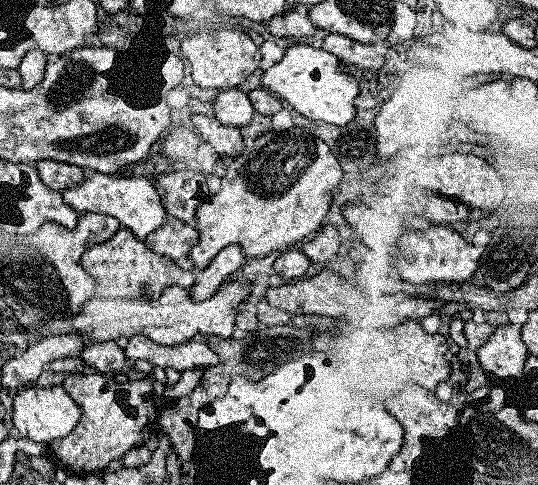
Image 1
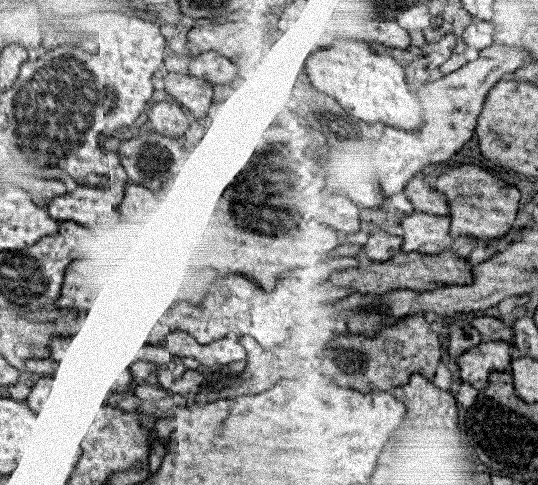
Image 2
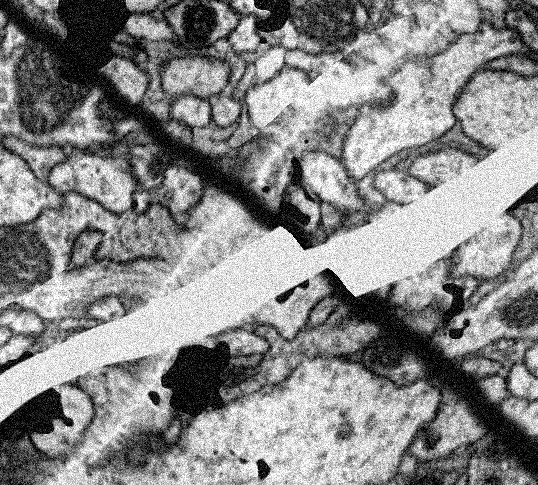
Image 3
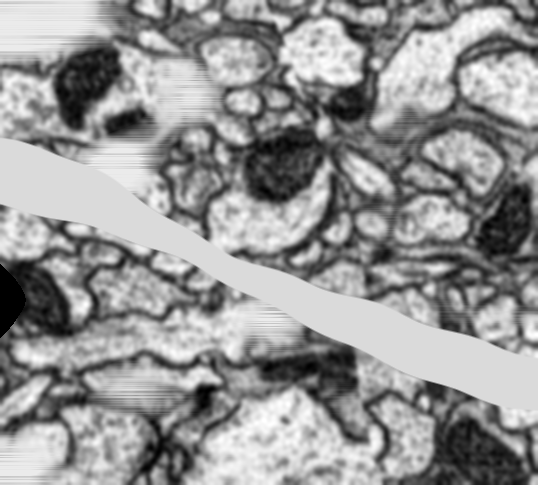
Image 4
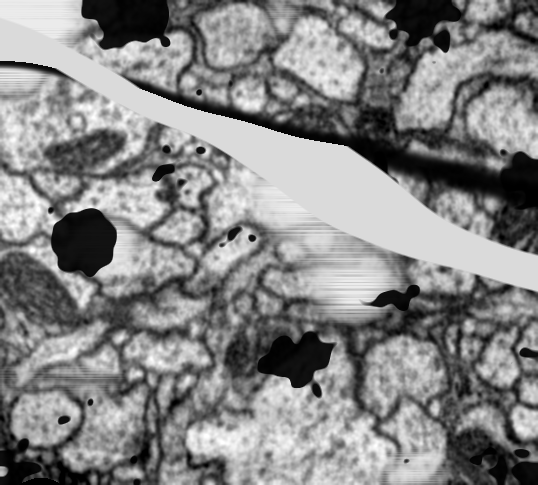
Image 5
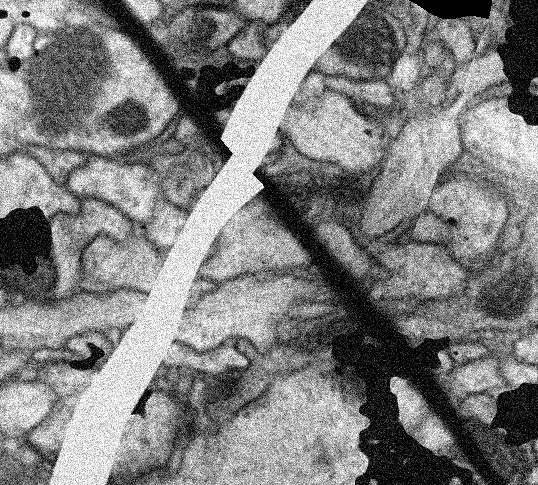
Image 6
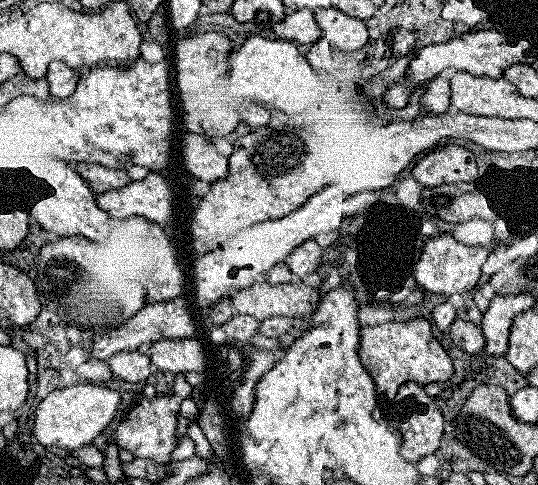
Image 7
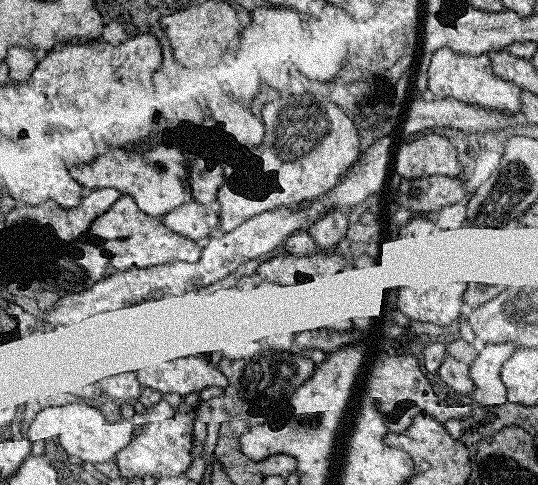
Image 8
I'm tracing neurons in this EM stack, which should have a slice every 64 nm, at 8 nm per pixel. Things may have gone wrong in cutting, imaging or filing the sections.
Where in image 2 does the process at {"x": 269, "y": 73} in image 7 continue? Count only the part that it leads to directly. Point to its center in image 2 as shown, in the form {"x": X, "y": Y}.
{"x": 371, "y": 85}

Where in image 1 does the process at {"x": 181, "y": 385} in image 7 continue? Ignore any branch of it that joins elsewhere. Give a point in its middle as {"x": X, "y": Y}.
{"x": 115, "y": 417}

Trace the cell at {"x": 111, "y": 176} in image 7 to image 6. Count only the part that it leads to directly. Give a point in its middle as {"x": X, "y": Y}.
{"x": 59, "y": 164}

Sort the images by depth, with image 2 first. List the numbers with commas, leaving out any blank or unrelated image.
2, 3, 6, 4, 1, 5, 8, 7

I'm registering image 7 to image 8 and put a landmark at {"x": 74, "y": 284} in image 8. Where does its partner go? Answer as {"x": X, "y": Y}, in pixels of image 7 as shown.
{"x": 104, "y": 321}

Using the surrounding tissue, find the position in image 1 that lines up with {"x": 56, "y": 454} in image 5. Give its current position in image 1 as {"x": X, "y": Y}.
{"x": 60, "y": 447}

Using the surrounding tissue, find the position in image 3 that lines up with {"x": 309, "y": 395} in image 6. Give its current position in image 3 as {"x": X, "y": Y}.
{"x": 335, "y": 373}

